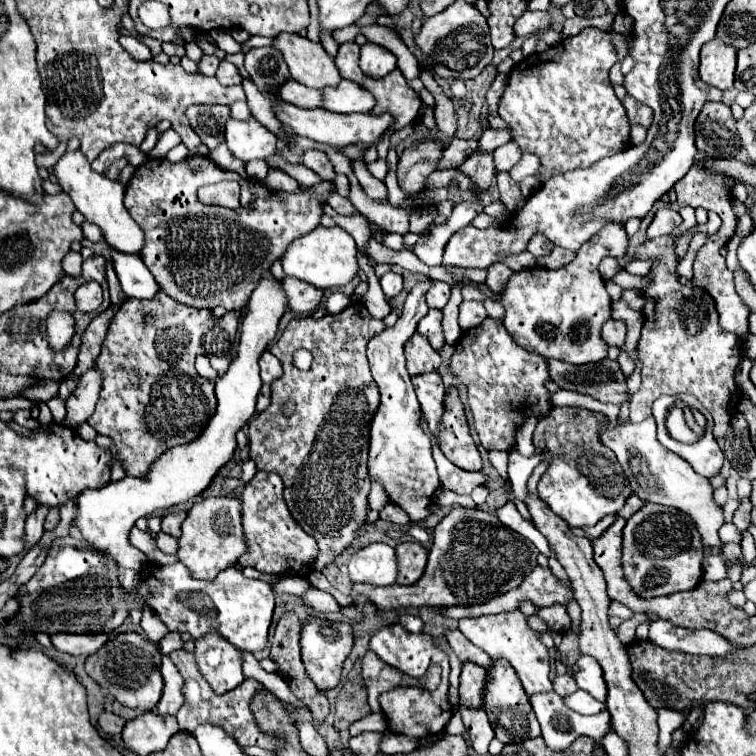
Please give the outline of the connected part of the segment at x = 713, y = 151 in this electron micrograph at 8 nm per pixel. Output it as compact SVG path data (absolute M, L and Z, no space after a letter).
M707 102L695 122L697 150L709 158L735 158L741 150L735 118L723 102Z

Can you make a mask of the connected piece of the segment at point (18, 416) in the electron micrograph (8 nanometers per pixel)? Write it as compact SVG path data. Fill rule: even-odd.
M17 410L17 412L13 412L13 416L15 416L15 422L21 424L21 426L27 426L27 428L33 428L33 430L39 426L39 422L31 418L29 410Z

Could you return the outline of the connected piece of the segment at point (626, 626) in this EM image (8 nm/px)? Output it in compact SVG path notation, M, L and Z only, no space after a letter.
M633 614L629 620L625 620L625 622L619 626L619 630L617 630L619 640L621 640L621 642L631 642L631 640L635 638L637 626L643 624L643 622L649 622L649 618L647 618L645 614Z

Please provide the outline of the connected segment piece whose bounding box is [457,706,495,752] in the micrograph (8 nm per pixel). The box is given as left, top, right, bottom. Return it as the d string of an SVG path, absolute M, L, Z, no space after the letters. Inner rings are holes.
M459 706L457 708L463 716L463 724L467 728L467 734L471 736L471 746L475 752L487 752L489 742L493 740L495 732L489 724L489 718L485 714L485 710L469 710Z

